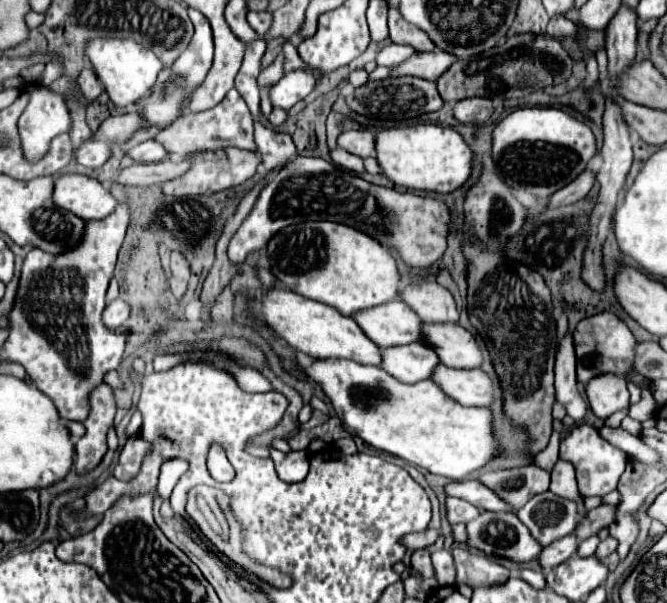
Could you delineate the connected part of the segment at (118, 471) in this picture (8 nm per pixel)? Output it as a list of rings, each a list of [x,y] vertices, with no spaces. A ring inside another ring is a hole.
[[[139,434],[131,436],[119,456],[119,462],[115,466],[113,476],[117,480],[125,480],[125,482],[133,480],[139,474],[139,468],[141,468],[145,456],[149,454],[149,448],[151,448],[151,444],[145,442]]]

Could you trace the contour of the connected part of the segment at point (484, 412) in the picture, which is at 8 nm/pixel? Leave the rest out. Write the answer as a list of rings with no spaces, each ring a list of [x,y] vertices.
[[[345,358],[315,360],[303,372],[321,386],[351,434],[359,436],[369,446],[407,460],[431,474],[467,480],[497,454],[491,412],[487,408],[461,406],[459,402],[445,398],[443,390],[431,380],[405,384],[377,366],[361,366]]]

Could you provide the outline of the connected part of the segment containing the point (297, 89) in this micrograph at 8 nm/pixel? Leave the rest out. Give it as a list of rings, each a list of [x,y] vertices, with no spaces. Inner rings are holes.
[[[305,72],[287,74],[277,84],[271,86],[269,102],[273,108],[291,110],[299,100],[303,100],[313,90],[315,84],[317,84],[317,80],[309,78],[309,74],[305,74]]]

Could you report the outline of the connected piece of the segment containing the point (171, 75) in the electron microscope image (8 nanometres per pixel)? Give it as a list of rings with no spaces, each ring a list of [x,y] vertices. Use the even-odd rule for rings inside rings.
[[[187,8],[189,18],[195,26],[195,34],[193,40],[189,42],[187,50],[173,62],[173,66],[163,68],[157,76],[157,82],[153,84],[149,96],[139,98],[137,100],[137,110],[141,112],[141,116],[145,118],[145,126],[155,126],[155,128],[167,128],[171,126],[179,116],[181,116],[181,106],[189,104],[193,92],[203,84],[211,62],[213,62],[213,34],[211,34],[211,26],[209,20],[195,8]]]

